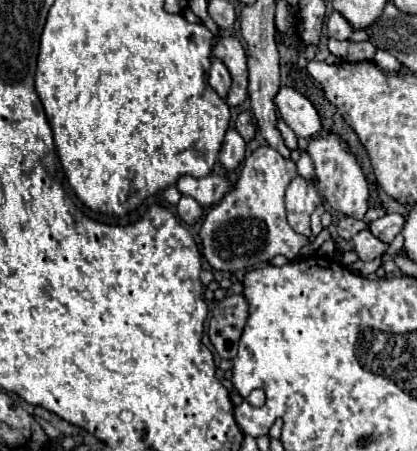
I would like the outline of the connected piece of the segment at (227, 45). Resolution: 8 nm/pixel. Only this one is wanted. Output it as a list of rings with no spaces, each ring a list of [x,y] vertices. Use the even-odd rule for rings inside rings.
[[[222,35],[218,45],[214,47],[214,57],[218,57],[232,75],[232,87],[228,91],[226,103],[230,107],[238,107],[244,103],[248,95],[248,67],[246,67],[246,53],[240,41],[232,35]]]

